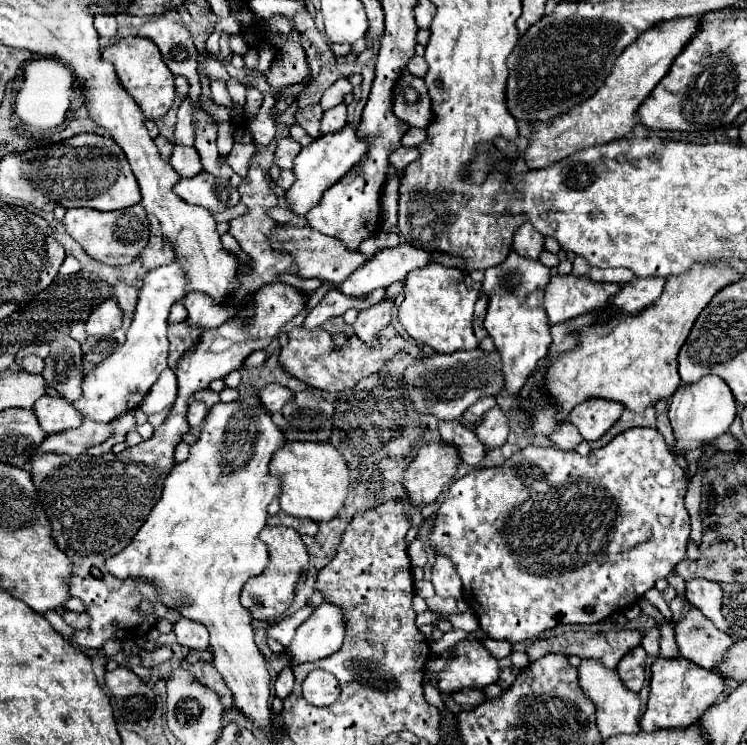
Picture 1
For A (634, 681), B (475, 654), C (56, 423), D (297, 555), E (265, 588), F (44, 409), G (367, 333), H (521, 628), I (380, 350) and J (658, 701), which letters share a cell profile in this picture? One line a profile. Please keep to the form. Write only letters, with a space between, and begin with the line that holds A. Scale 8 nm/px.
A
B
C F
D E
G
H
I
J

